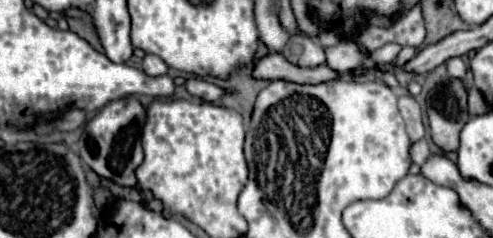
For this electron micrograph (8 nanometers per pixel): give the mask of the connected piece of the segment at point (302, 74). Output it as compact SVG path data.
M268 53L264 59L260 59L254 67L254 77L258 79L286 79L294 83L322 83L338 79L342 73L330 69L326 63L318 65L314 69L302 69L288 63L280 53Z

